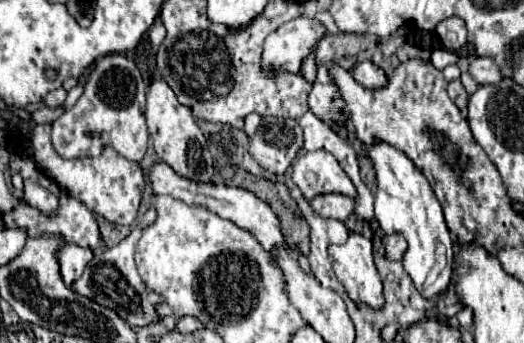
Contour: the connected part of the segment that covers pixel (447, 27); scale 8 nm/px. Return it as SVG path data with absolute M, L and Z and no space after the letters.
M448 17L440 21L436 33L448 51L458 51L462 45L466 45L466 25L458 17Z

